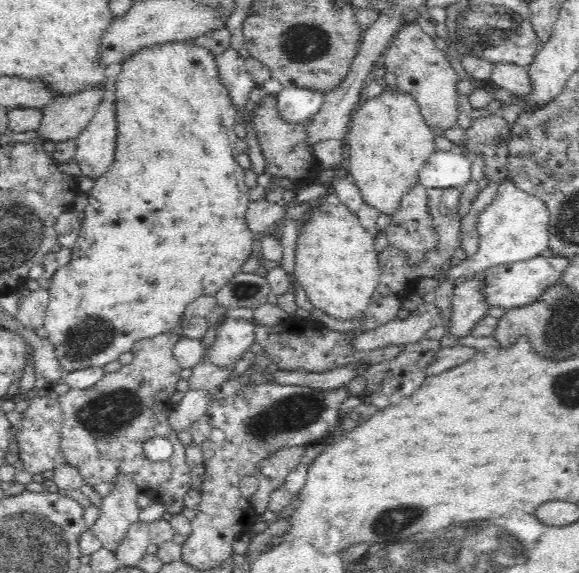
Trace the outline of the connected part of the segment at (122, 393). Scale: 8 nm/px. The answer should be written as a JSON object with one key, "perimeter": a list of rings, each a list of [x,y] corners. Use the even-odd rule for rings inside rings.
{"perimeter":[[[171,331],[140,340],[130,351],[133,360],[105,374],[97,384],[85,390],[70,389],[65,394],[55,395],[63,412],[63,428],[61,428],[60,448],[65,463],[79,471],[84,484],[95,487],[102,482],[114,482],[119,473],[127,473],[135,477],[135,485],[141,493],[146,495],[155,505],[165,507],[170,515],[181,513],[185,494],[191,487],[191,467],[187,466],[186,446],[176,436],[176,431],[167,421],[171,410],[171,397],[177,391],[177,383],[182,379],[183,368],[174,358],[173,348],[179,340]],[[153,437],[167,437],[172,443],[174,453],[169,460],[153,462],[142,453],[142,445]]]}

